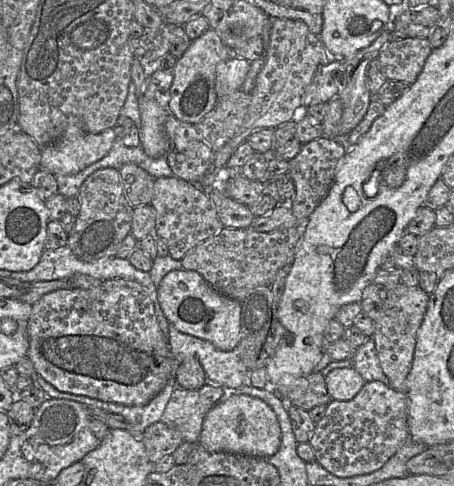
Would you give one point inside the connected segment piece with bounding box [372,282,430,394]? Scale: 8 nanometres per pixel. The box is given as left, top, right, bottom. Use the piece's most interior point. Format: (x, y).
(396, 328)

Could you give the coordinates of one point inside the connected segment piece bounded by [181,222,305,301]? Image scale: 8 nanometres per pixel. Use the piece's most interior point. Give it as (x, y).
(234, 262)

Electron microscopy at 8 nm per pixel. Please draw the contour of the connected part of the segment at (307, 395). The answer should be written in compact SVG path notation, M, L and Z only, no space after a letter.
M312 372L306 377L295 379L288 387L285 399L287 404L305 410L328 404L331 397L328 393L325 377L321 372Z

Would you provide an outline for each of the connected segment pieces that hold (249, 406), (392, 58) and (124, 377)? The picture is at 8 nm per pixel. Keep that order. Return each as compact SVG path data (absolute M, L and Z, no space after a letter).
M225 389L223 400L216 403L206 414L197 444L209 452L270 457L278 451L280 443L279 421L266 402L245 394L232 395Z
M392 39L378 55L379 71L387 80L413 84L433 51L428 39Z
M116 278L102 280L97 286L90 289L67 288L57 289L43 295L32 304L32 310L28 319L28 357L38 373L39 377L54 386L61 392L74 395L83 395L90 398L99 399L105 402L122 404L125 406L143 406L151 401L169 382L174 382L176 371L180 363L174 358L168 341L160 329L155 308L145 288L134 280Z

